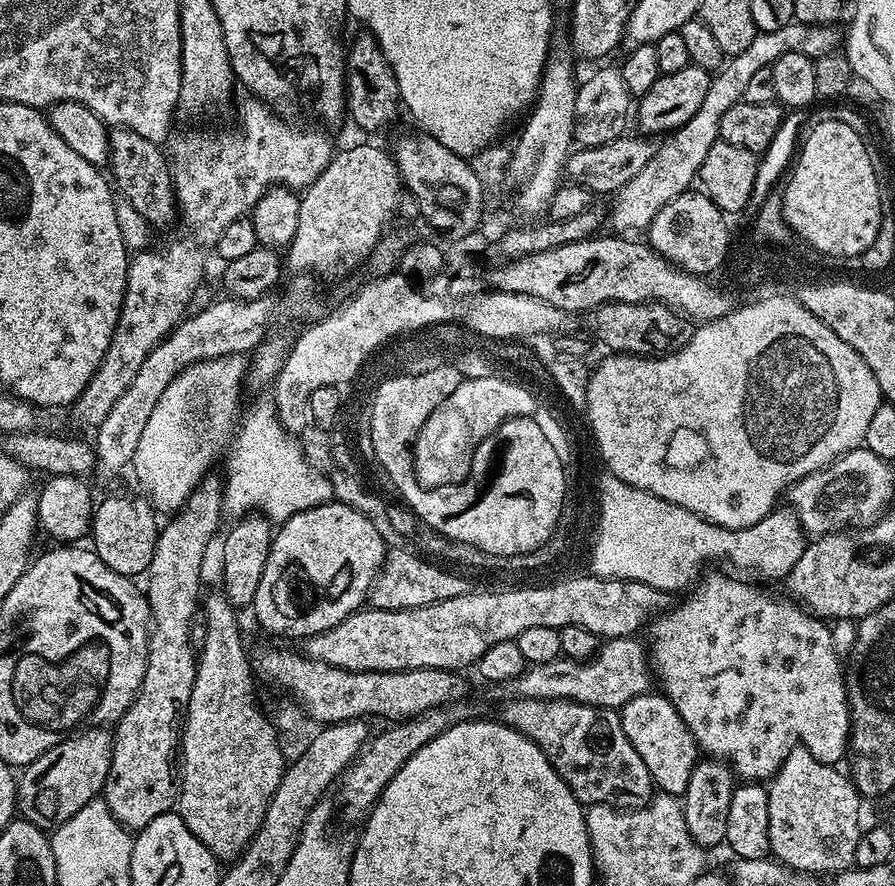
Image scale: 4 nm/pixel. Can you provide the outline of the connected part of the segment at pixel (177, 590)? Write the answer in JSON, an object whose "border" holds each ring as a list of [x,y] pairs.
{"border":[[[216,474],[204,477],[184,507],[169,519],[172,521],[159,529],[153,560],[146,571],[150,613],[146,674],[132,705],[115,725],[112,761],[102,793],[112,817],[129,830],[145,828],[154,822],[154,818],[171,813],[180,794],[178,769],[182,764],[182,725],[198,659],[191,644],[190,616],[202,596],[199,570],[203,548],[222,528],[224,486],[225,481],[221,477],[219,480]]]}

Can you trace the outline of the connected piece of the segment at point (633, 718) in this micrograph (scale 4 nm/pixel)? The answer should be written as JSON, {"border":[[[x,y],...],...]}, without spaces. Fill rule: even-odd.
{"border":[[[647,692],[624,704],[619,713],[626,736],[650,770],[655,787],[665,795],[682,796],[698,762],[698,749],[673,704],[661,693]]]}

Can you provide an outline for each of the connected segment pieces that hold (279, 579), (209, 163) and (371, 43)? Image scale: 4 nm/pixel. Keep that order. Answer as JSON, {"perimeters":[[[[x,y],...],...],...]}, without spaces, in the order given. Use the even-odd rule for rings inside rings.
{"perimeters":[[[[348,502],[319,504],[283,521],[275,529],[261,582],[250,605],[257,622],[276,636],[307,638],[330,630],[347,616],[361,611],[380,575],[386,555],[384,540],[372,524],[375,524],[373,517],[364,515]]],[[[247,98],[240,104],[240,129],[237,132],[224,132],[216,138],[212,136],[171,137],[166,152],[170,157],[172,169],[172,185],[176,187],[176,203],[179,219],[184,219],[180,232],[184,240],[176,240],[169,248],[161,252],[145,250],[135,253],[128,261],[128,281],[124,291],[124,301],[118,322],[114,326],[114,334],[110,338],[110,346],[86,390],[78,394],[78,398],[70,406],[70,412],[76,416],[89,416],[93,422],[99,421],[126,394],[126,386],[134,382],[134,374],[146,362],[146,358],[160,341],[185,319],[189,311],[188,303],[200,284],[200,275],[204,272],[204,248],[215,249],[223,231],[236,219],[247,217],[269,188],[284,185],[293,190],[303,190],[313,184],[326,170],[332,161],[334,147],[332,140],[324,132],[316,128],[299,128],[296,124],[287,124],[280,116],[275,116],[273,109],[262,100]]],[[[367,30],[361,33],[346,52],[346,106],[350,118],[362,129],[376,132],[395,120],[402,101],[396,75],[376,37]]]]}

